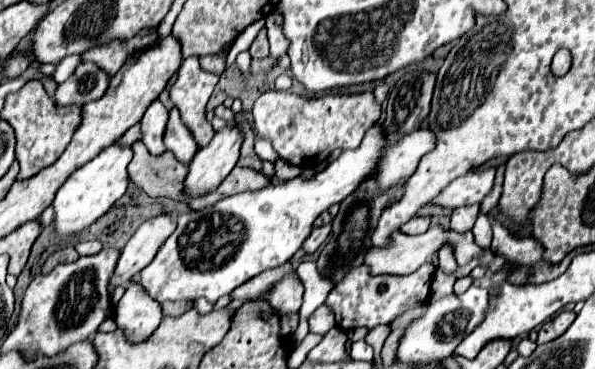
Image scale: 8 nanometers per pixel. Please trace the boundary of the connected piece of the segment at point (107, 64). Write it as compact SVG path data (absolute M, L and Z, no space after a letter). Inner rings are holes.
M143 29L127 41L115 39L115 41L109 41L105 45L99 45L99 47L93 47L93 49L81 53L81 61L93 61L105 73L115 75L129 55L135 55L137 51L151 47L155 43L155 39L157 39L157 29L153 29L153 31Z

